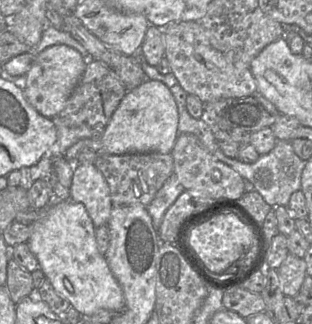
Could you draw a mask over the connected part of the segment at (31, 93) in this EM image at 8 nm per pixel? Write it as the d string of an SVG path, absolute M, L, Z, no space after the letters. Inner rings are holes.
M61 44L45 49L36 56L25 76L26 100L40 115L54 118L64 109L86 66L82 55L72 47Z

